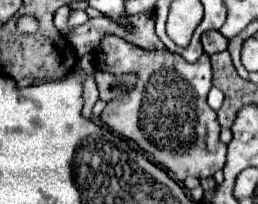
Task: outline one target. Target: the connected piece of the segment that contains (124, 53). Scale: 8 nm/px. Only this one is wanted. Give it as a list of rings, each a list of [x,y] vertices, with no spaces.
[[[105,36],[97,50],[97,60],[99,60],[99,70],[137,72],[137,76],[139,76],[139,82],[135,84],[135,88],[131,92],[127,92],[119,100],[111,100],[105,106],[105,110],[101,114],[101,120],[105,126],[109,126],[121,138],[133,140],[151,162],[161,164],[167,172],[171,170],[171,176],[179,182],[185,180],[185,176],[197,176],[197,178],[213,176],[217,170],[221,170],[225,166],[227,145],[219,140],[217,114],[207,106],[207,92],[211,90],[211,62],[209,62],[207,54],[203,54],[197,62],[189,64],[179,54],[173,54],[167,50],[147,52],[123,38]]]

